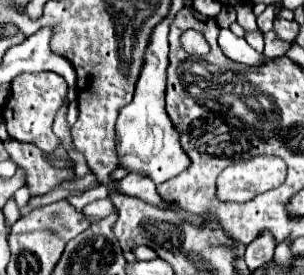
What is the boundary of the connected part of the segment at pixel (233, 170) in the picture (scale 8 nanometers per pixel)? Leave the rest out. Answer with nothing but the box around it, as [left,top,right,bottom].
[218,157,286,201]

